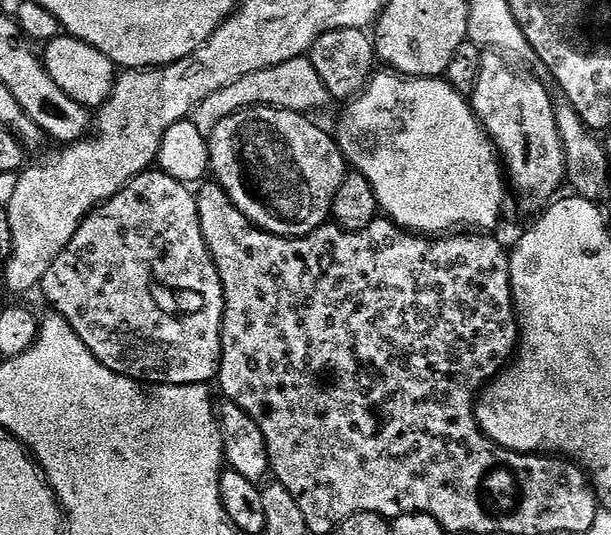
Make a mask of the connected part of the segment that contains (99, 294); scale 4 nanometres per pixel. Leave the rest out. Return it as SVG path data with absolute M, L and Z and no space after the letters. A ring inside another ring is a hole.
M149 169L136 175L115 196L118 198L118 203L111 203L109 199L104 200L97 207L98 215L91 212L94 221L90 221L90 225L86 225L86 231L78 229L78 232L74 233L74 237L71 238L70 244L66 245L66 249L62 249L62 253L58 253L54 265L50 265L50 269L46 269L42 292L44 291L45 297L52 302L51 310L55 314L61 315L74 329L74 333L78 333L78 337L82 337L86 349L90 349L90 353L94 353L94 357L98 357L98 361L102 361L104 371L113 371L122 377L134 379L145 385L194 385L198 381L208 381L204 379L215 380L220 373L220 358L222 357L224 290L212 254L202 237L201 219L198 217L197 201L193 190L187 184L178 182L176 178L170 177L162 170ZM146 207L148 207L148 219L142 219L140 213Z

